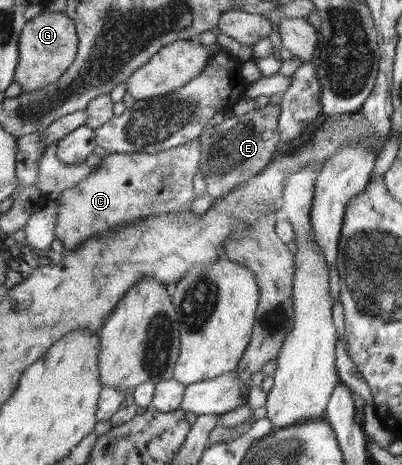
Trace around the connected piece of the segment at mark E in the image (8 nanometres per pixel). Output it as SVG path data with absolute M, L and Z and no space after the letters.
M267 104L243 115L227 115L216 126L205 127L198 140L201 146L199 169L206 183L206 191L217 200L244 181L257 175L272 161L280 141L278 130L279 104Z

